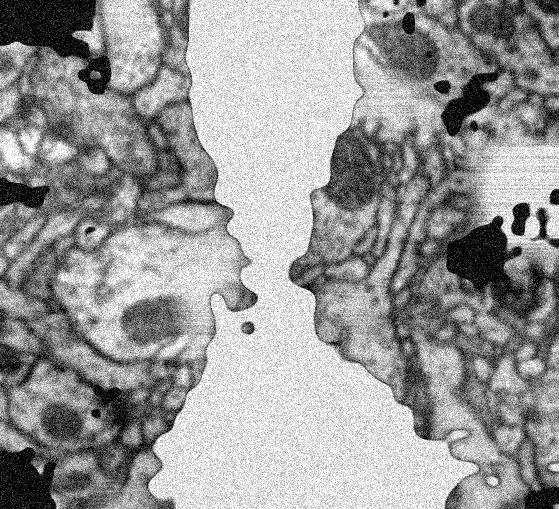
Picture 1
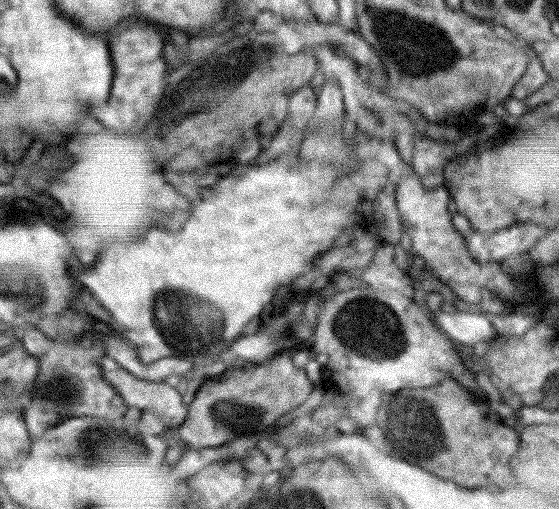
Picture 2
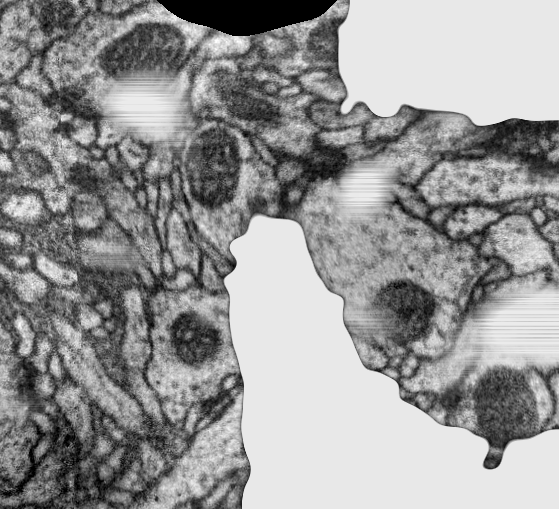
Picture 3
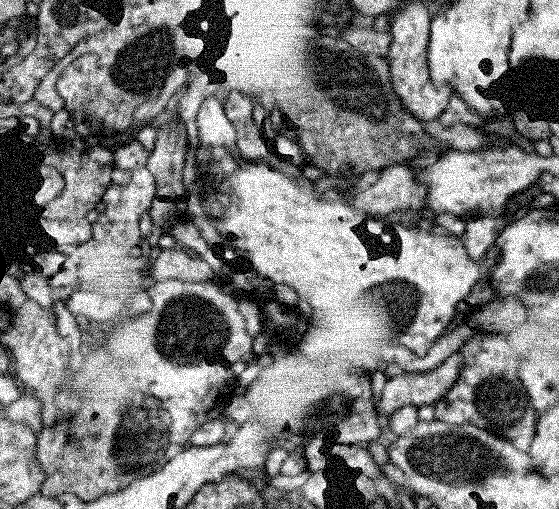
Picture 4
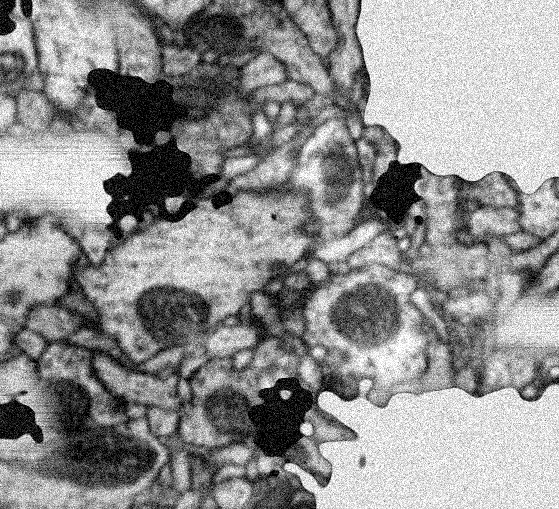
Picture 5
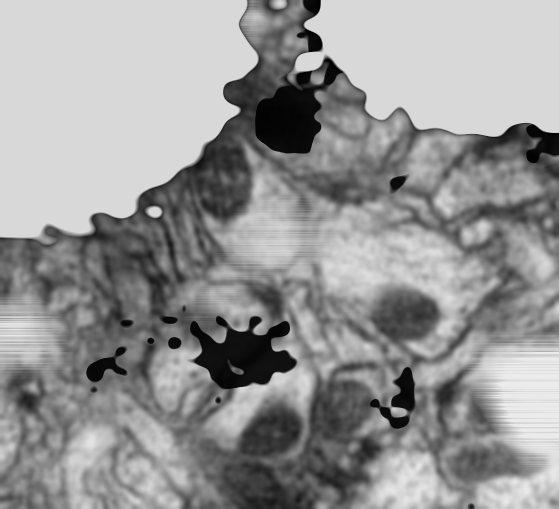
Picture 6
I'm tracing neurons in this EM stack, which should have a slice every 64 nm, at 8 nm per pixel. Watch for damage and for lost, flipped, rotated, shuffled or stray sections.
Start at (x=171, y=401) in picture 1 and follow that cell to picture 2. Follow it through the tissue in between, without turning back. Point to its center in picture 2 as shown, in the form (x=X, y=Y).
(x=148, y=425)

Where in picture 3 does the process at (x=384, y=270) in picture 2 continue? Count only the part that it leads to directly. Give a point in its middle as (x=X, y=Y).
(x=180, y=244)

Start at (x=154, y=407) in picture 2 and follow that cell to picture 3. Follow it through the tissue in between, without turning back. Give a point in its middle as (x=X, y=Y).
(x=439, y=378)

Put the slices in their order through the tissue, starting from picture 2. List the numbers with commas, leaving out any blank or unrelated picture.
2, 4, 5, 3, 6, 1

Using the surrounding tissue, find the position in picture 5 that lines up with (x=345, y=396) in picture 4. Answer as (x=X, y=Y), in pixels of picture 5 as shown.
(x=216, y=396)

